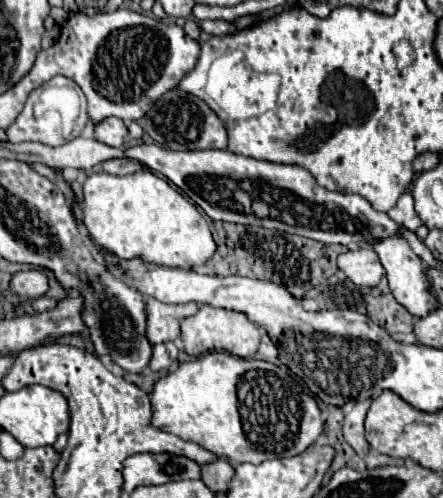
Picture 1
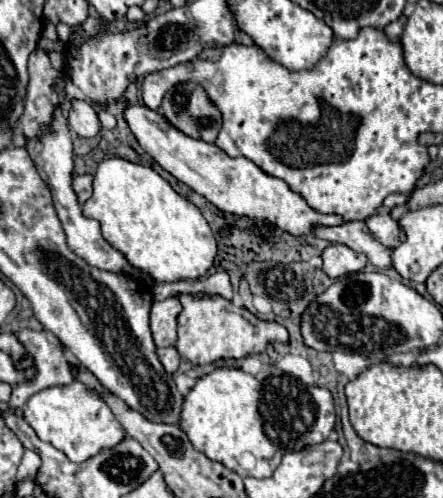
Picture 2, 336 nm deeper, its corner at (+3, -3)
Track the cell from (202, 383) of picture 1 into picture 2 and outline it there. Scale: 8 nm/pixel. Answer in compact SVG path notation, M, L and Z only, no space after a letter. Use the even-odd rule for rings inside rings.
M220 367L198 379L184 397L182 431L208 459L222 463L240 477L264 479L278 467L282 455L328 439L336 413L328 389L304 385L300 379L268 367L256 377L236 367Z

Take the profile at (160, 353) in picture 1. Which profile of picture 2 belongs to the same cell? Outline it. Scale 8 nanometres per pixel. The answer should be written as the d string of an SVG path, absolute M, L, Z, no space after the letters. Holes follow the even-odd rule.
M164 347L164 349L158 349L156 353L158 353L158 359L164 365L166 373L172 375L178 369L178 365L180 365L180 355L178 355L176 347Z

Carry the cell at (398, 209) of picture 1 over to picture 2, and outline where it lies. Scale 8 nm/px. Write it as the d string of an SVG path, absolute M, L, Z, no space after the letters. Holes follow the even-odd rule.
M380 211L380 213L372 215L372 217L368 217L366 219L366 225L368 225L372 237L378 243L382 243L386 249L396 249L400 245L400 239L398 239L400 225L388 213Z

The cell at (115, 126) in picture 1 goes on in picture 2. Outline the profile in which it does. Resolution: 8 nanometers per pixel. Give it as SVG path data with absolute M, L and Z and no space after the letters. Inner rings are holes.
M72 99L68 111L68 125L80 137L96 137L100 131L100 121L96 109L82 99Z

